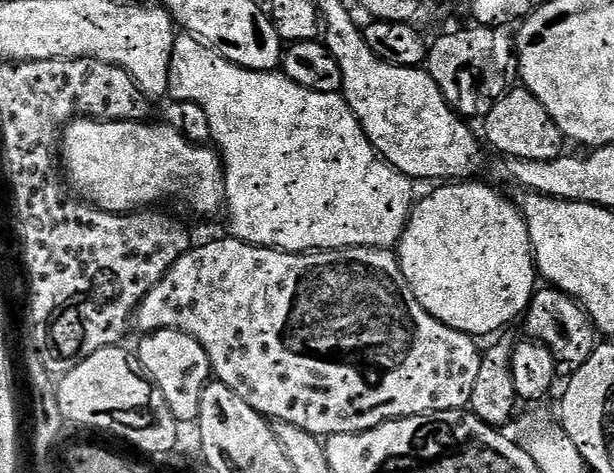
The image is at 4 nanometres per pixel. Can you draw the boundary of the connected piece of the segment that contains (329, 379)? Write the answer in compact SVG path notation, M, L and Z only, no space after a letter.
M225 237L219 242L195 245L184 256L180 256L180 260L176 260L176 264L172 264L172 268L162 277L160 284L156 284L156 288L152 288L152 292L148 292L148 296L144 296L144 300L138 305L136 326L142 332L179 330L195 338L208 356L213 377L232 388L232 392L236 392L236 396L240 396L244 404L252 404L252 408L256 408L256 412L260 412L267 420L296 424L296 428L304 428L304 432L312 432L323 440L337 434L359 434L385 422L395 422L397 418L465 410L469 407L483 351L474 343L477 341L471 335L448 328L424 309L420 300L416 300L412 288L408 288L408 280L404 280L404 272L398 259L389 249L347 246L345 250L287 252L269 250L267 246L249 246L236 237Z

